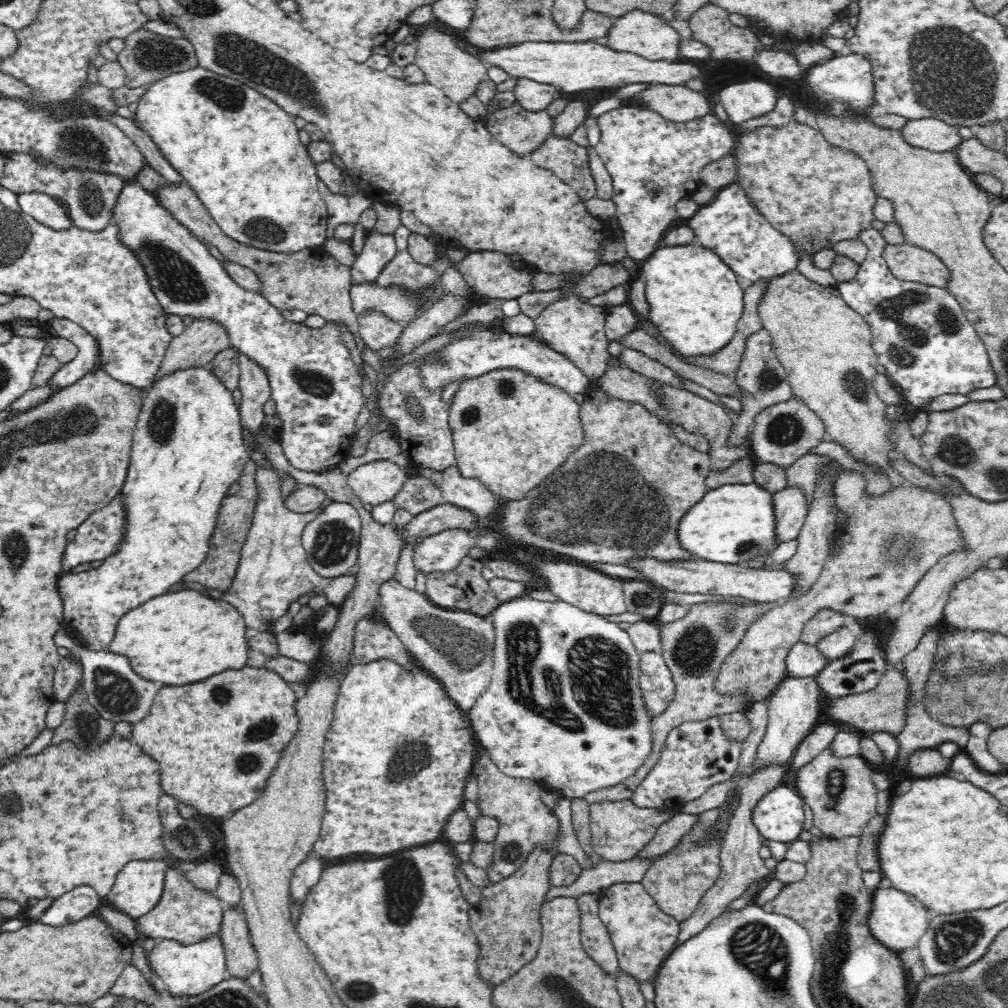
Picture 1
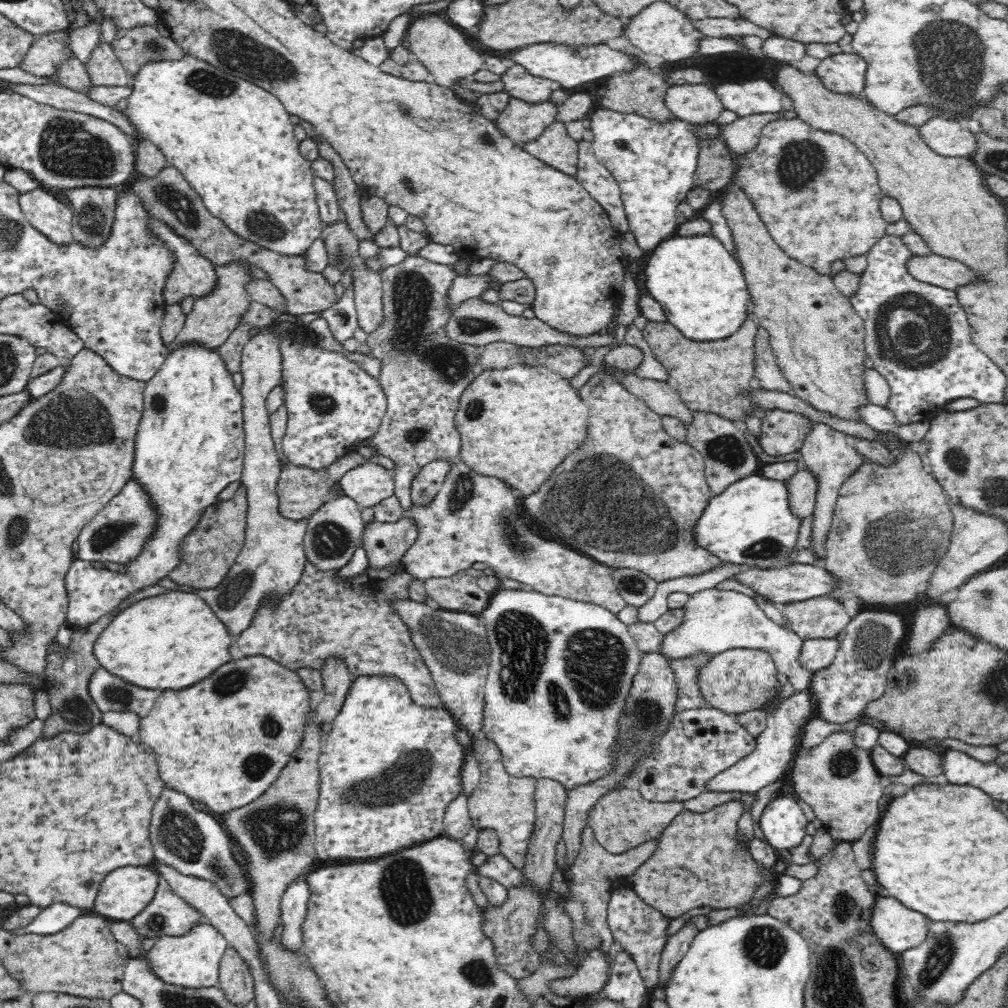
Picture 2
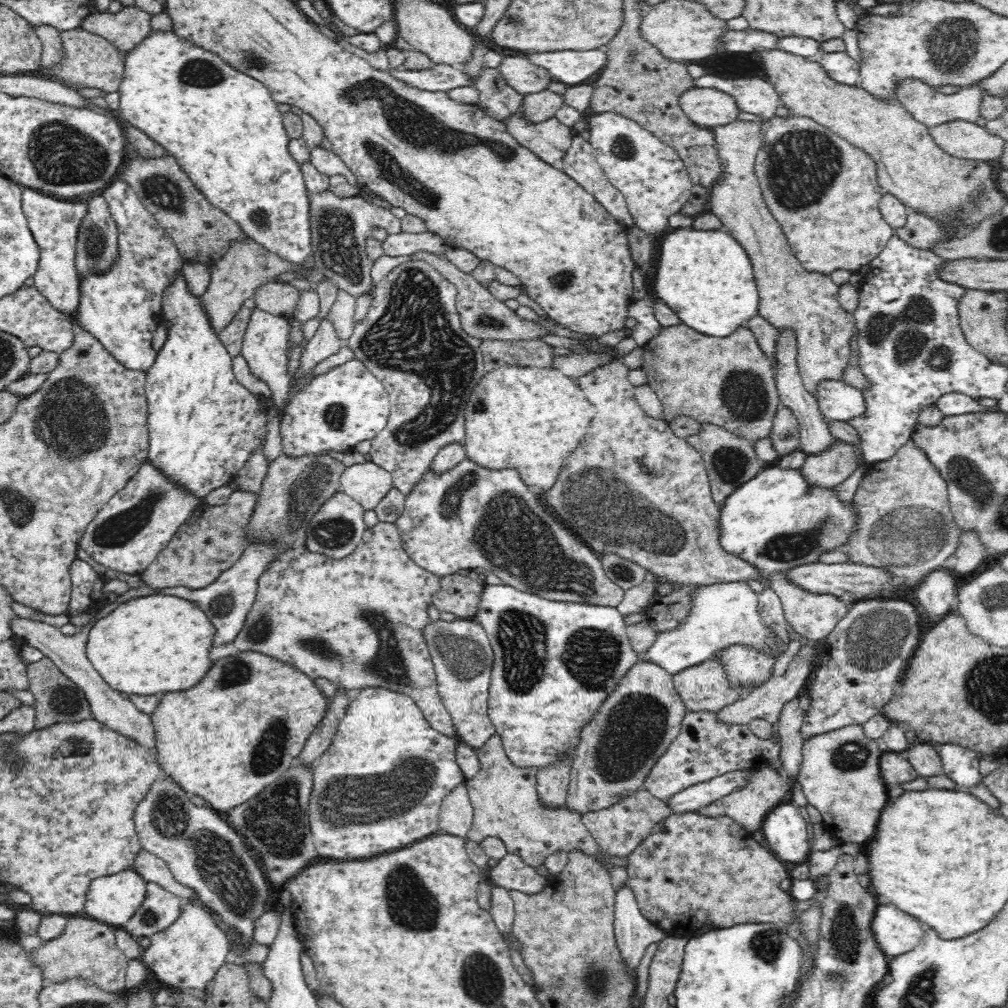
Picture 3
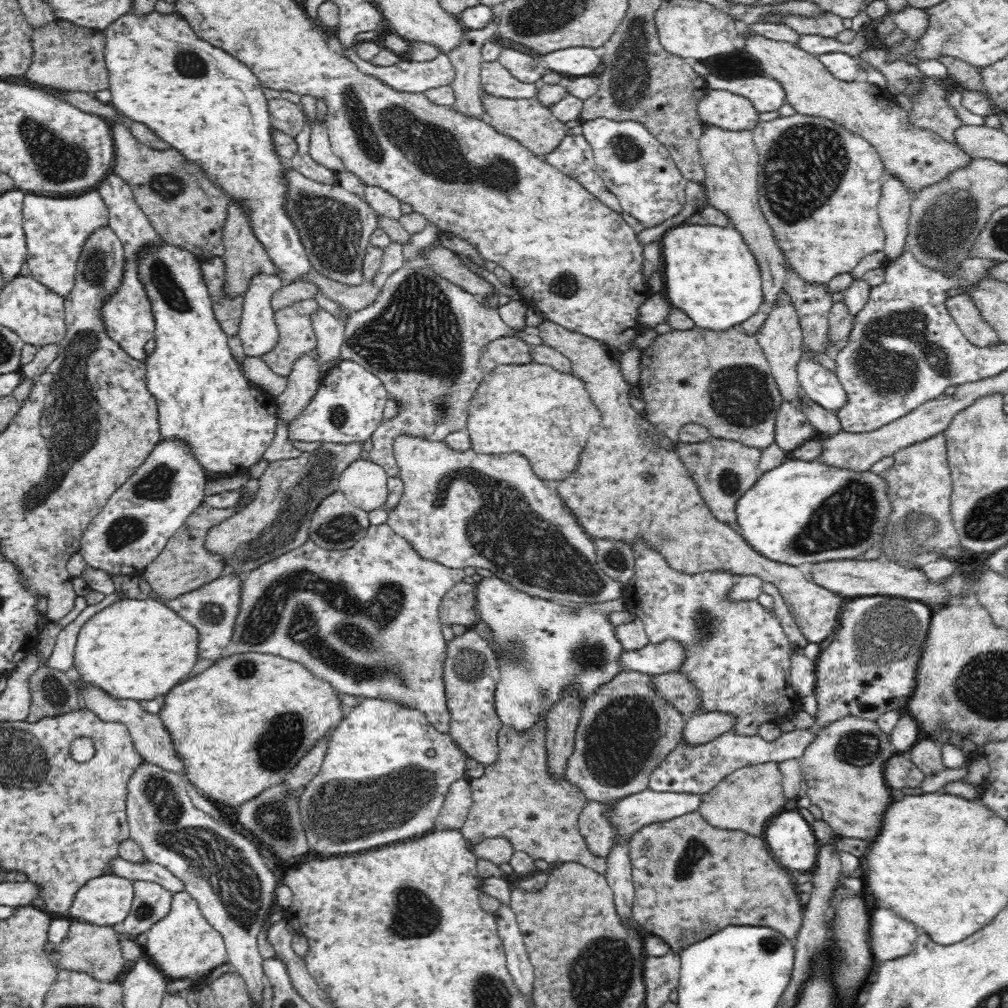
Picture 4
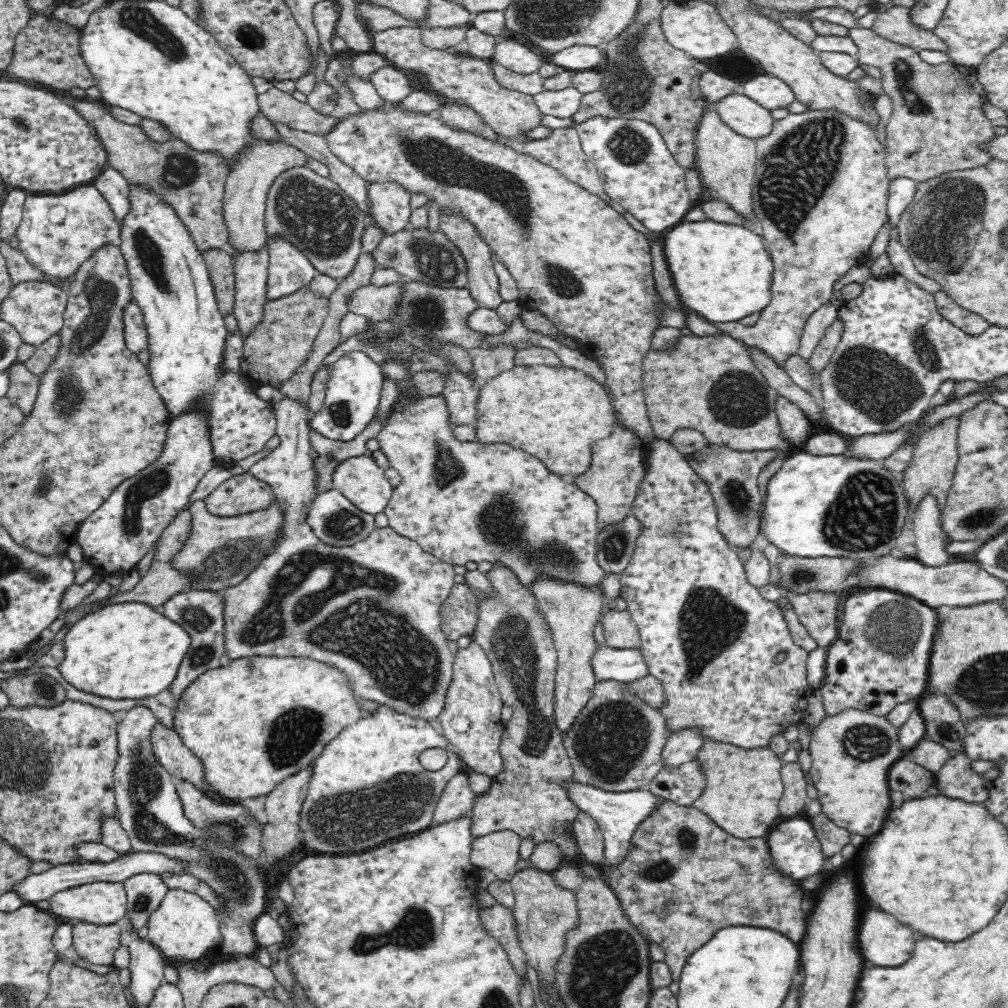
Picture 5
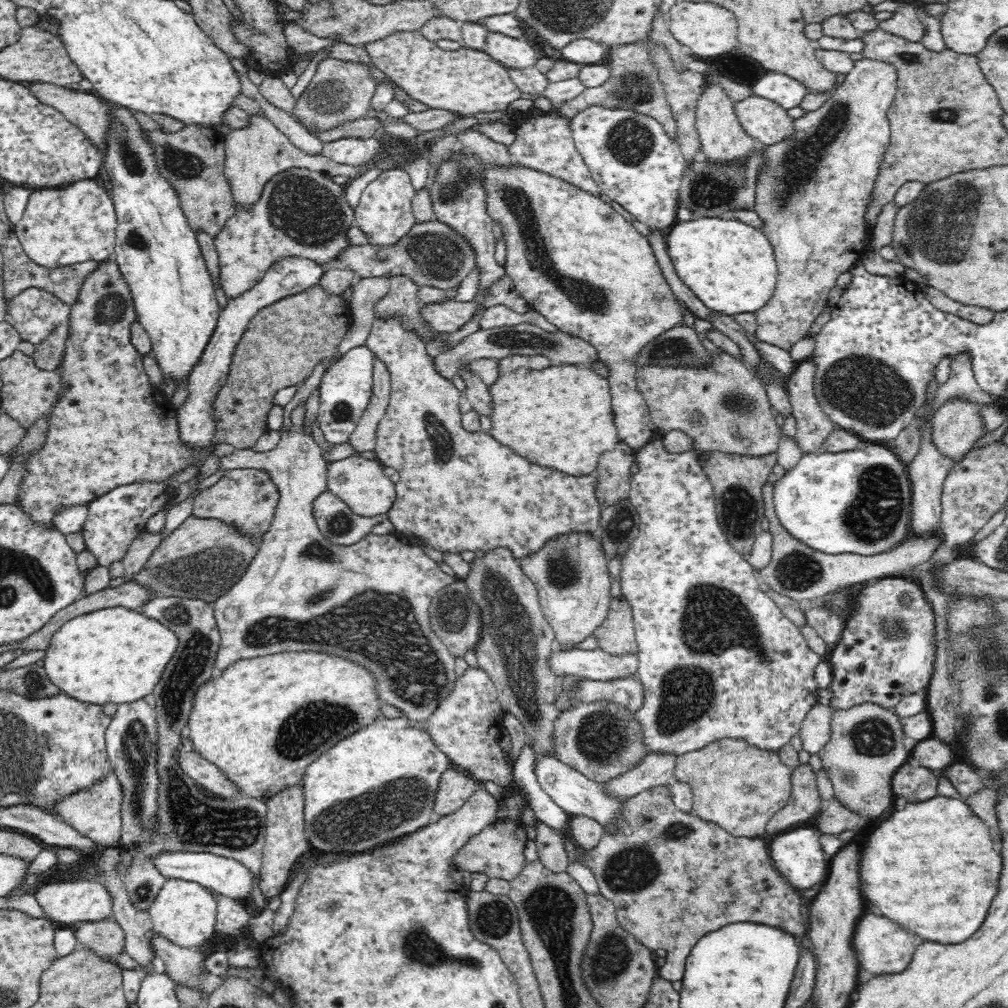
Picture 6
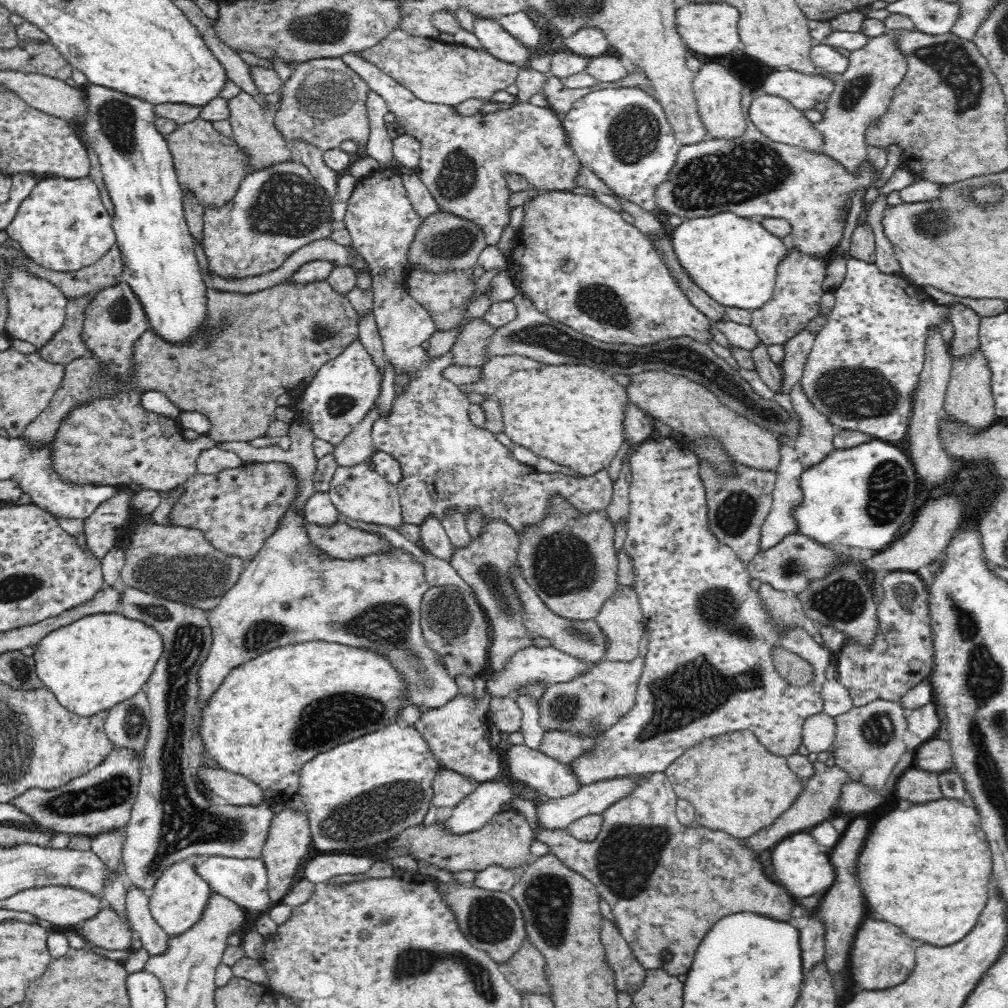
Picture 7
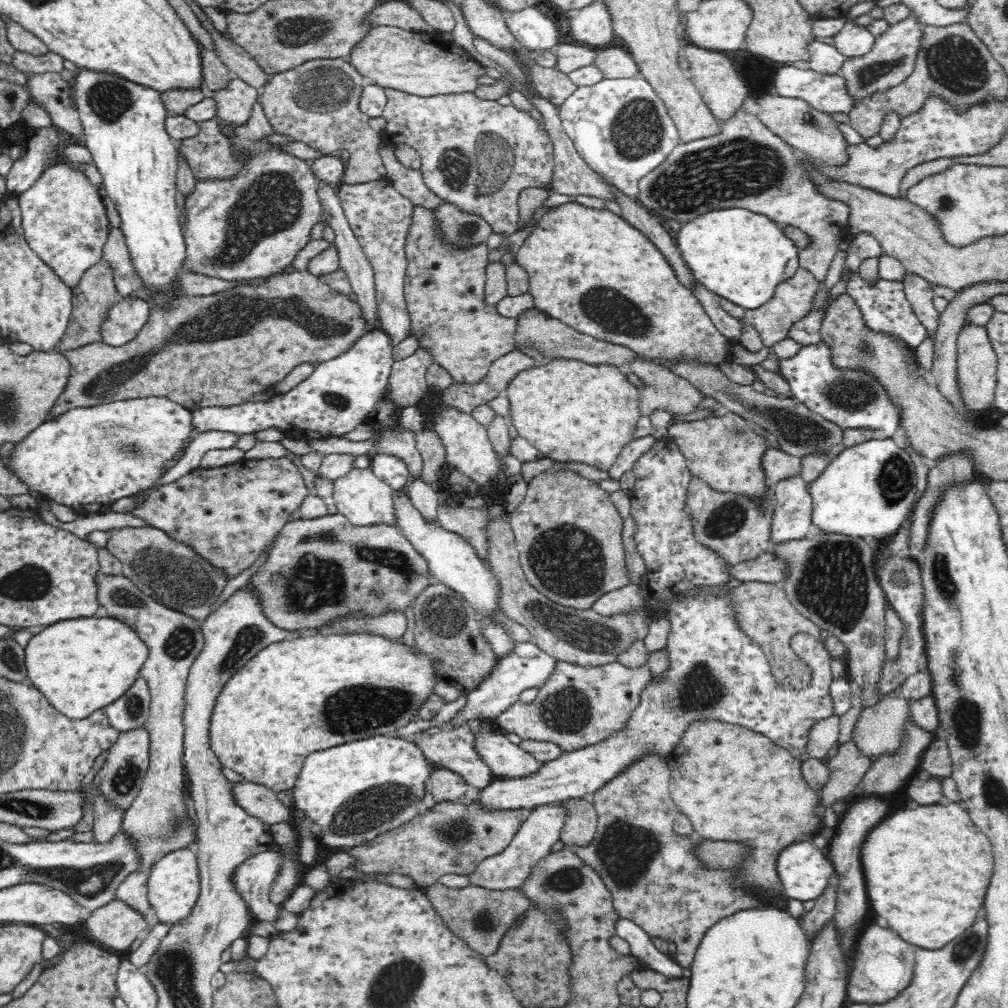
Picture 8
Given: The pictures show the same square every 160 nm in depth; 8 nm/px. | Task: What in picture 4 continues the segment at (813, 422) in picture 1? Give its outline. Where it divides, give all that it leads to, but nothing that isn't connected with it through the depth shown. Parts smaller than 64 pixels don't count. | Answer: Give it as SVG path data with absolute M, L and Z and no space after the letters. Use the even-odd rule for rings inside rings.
M782 401L776 413L775 444L787 453L813 439L816 432L806 415L788 401Z

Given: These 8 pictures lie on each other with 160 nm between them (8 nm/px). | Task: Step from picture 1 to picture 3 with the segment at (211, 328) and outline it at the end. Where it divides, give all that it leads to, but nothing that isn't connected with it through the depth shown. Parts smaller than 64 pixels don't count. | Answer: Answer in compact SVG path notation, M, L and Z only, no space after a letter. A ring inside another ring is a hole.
M250 238L234 241L216 264L210 266L211 278L206 291L200 296L200 305L210 321L210 327L216 335L233 321L244 301L252 300L258 286L270 282L275 276L294 270L295 264L282 260L276 253L271 253Z

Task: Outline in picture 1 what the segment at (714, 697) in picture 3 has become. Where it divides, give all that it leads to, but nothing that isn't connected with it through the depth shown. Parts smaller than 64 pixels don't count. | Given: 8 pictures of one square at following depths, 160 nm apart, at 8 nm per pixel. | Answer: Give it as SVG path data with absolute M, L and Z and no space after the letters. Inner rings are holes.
M852 470L842 472L842 476L835 480L833 484L835 504L850 518L848 525L838 525L836 528L841 533L839 536L841 547L837 555L826 559L824 570L805 595L799 599L788 598L774 604L768 612L750 625L736 650L733 650L722 663L721 671L715 680L716 690L727 694L743 690L754 702L766 700L787 676L785 658L789 650L800 641L803 626L819 610L832 609L855 619L882 614L888 606L903 602L917 582L943 556L967 549L967 542L955 521L954 507L950 505L949 500L934 492L908 484L906 480L898 480L892 492L870 498L864 489L866 484L866 479L859 472Z

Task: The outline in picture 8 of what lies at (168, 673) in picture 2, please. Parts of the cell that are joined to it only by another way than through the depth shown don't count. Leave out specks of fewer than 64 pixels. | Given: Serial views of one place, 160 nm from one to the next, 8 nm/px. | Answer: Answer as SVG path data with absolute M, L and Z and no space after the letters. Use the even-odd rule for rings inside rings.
M86 617L45 626L25 647L28 683L41 690L54 709L82 720L117 701L136 682L148 658L146 643L117 618Z

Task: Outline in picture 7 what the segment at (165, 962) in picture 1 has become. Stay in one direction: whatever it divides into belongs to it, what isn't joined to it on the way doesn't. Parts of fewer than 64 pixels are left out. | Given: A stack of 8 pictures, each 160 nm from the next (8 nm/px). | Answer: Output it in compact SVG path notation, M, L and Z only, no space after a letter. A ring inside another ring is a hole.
M184 859L169 866L155 882L153 893L149 898L149 908L153 920L163 929L164 933L169 934L170 938L182 936L190 928L198 926L211 894L208 883L194 871L192 864L188 864Z

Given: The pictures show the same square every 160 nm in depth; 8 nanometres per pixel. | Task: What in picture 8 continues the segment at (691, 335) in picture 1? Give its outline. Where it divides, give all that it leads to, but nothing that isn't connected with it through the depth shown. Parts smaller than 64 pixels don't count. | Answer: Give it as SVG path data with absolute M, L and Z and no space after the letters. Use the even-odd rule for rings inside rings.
M729 208L698 215L682 224L680 230L674 233L674 238L698 284L718 294L717 298L725 298L743 309L757 309L765 305L772 298L774 288L800 268L798 247L783 234L780 224L766 215L746 209Z

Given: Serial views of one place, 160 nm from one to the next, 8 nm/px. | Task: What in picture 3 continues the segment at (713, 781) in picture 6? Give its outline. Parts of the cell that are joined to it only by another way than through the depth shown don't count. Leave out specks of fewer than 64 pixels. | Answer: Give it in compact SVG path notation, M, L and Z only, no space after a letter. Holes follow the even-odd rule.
M768 765L758 766L754 769L755 771L745 787L736 789L713 803L700 806L697 812L710 817L730 816L730 818L733 818L740 826L750 832L760 829L766 814L776 807L778 803L782 802L784 796L788 794L788 790L792 790L792 783L785 775L780 775Z

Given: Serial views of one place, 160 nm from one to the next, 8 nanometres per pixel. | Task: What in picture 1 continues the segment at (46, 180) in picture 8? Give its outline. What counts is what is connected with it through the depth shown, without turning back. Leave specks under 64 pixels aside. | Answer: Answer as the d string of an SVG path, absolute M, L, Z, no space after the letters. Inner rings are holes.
M22 193L17 195L21 209L42 222L43 226L62 231L73 228L73 222L58 201L50 195L42 193Z

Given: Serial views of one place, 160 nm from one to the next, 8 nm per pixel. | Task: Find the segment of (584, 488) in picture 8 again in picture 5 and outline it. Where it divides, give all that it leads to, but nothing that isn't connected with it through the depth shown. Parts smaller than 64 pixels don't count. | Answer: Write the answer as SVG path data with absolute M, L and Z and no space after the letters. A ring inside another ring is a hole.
M540 579L530 589L535 594L539 608L549 624L557 652L554 721L560 734L564 736L592 698L594 685L598 681L591 663L598 647L593 634L605 600L600 587L588 589L576 583L562 583L558 579Z

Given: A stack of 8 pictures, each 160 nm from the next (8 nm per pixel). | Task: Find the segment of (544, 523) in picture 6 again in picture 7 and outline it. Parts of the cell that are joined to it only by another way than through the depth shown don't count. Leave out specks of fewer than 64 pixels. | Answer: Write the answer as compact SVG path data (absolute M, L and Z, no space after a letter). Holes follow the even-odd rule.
M299 159L247 174L230 202L223 207L205 208L203 249L212 274L226 280L260 276L280 268L299 248L314 241L330 239L334 232L332 203L325 190L318 186L309 168ZM391 167L379 169L374 174L358 180L347 202L344 219L346 229L352 237L351 246L364 257L371 268L374 291L372 313L383 344L385 359L394 367L396 376L406 377L402 392L398 390L394 394L392 408L386 412L386 416L382 415L374 423L372 430L375 451L390 454L402 470L402 480L395 485L400 494L403 522L421 525L426 519L436 517L441 523L445 512L450 509L456 509L465 520L471 512L478 511L482 517L482 529L492 521L504 521L516 531L518 537L521 537L528 527L539 525L549 515L550 502L558 496L584 515L605 512L613 496L613 481L605 469L593 476L574 477L562 472L539 472L524 465L514 457L512 450L496 440L492 432L470 422L468 410L471 403L467 395L462 392L461 387L443 375L443 370L453 364L453 357L434 357L427 353L426 344L429 338L439 330L431 314L409 295L405 285L409 271L406 252L423 218L414 210L401 175Z

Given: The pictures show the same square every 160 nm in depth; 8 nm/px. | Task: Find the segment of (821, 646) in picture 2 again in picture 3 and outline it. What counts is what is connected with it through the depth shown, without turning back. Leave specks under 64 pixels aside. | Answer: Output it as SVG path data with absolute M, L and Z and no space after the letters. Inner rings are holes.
M809 641L807 644L800 646L798 652L793 656L785 672L780 676L770 676L766 682L753 687L744 698L733 702L730 706L722 708L717 713L717 717L722 722L731 722L732 724L747 724L752 718L762 718L771 723L776 723L782 713L784 704L790 702L790 699L798 697L800 690L808 675L816 670L819 664L821 651L815 641Z

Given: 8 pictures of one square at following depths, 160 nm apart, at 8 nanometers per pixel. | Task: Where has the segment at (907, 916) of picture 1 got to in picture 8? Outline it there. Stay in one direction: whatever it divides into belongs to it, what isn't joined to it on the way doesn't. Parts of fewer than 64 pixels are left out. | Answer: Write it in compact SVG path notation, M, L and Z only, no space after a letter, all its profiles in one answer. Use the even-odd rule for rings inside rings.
M880 926L862 928L854 944L854 958L850 960L850 973L847 988L849 1004L884 1004L910 985L913 978L915 953L919 950L904 942L894 930L886 930Z

